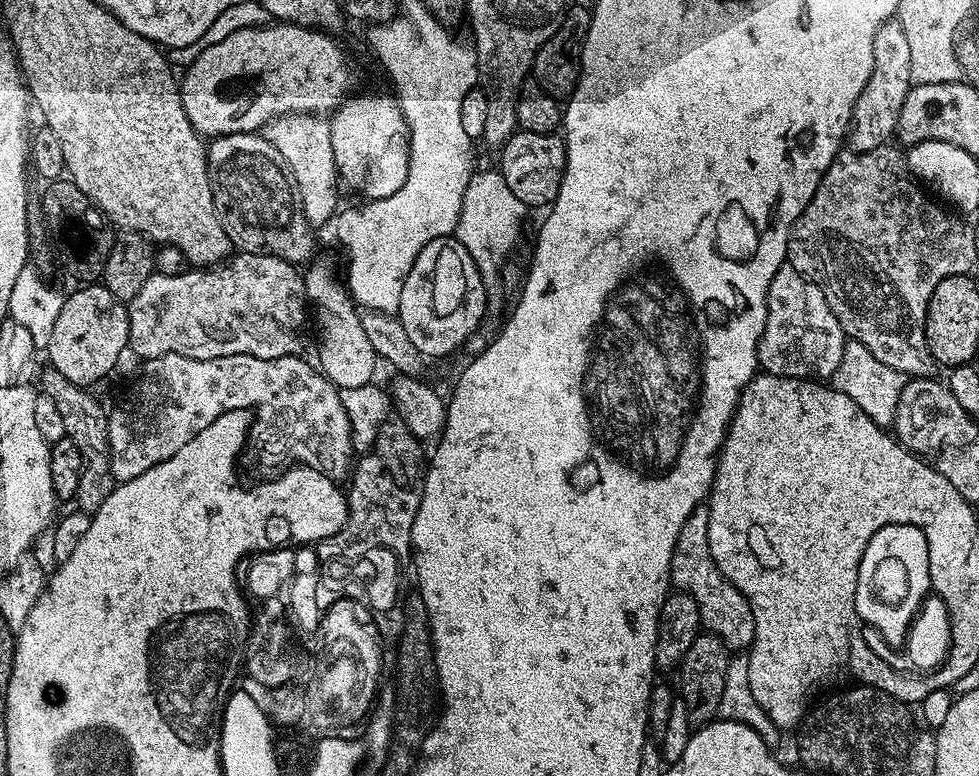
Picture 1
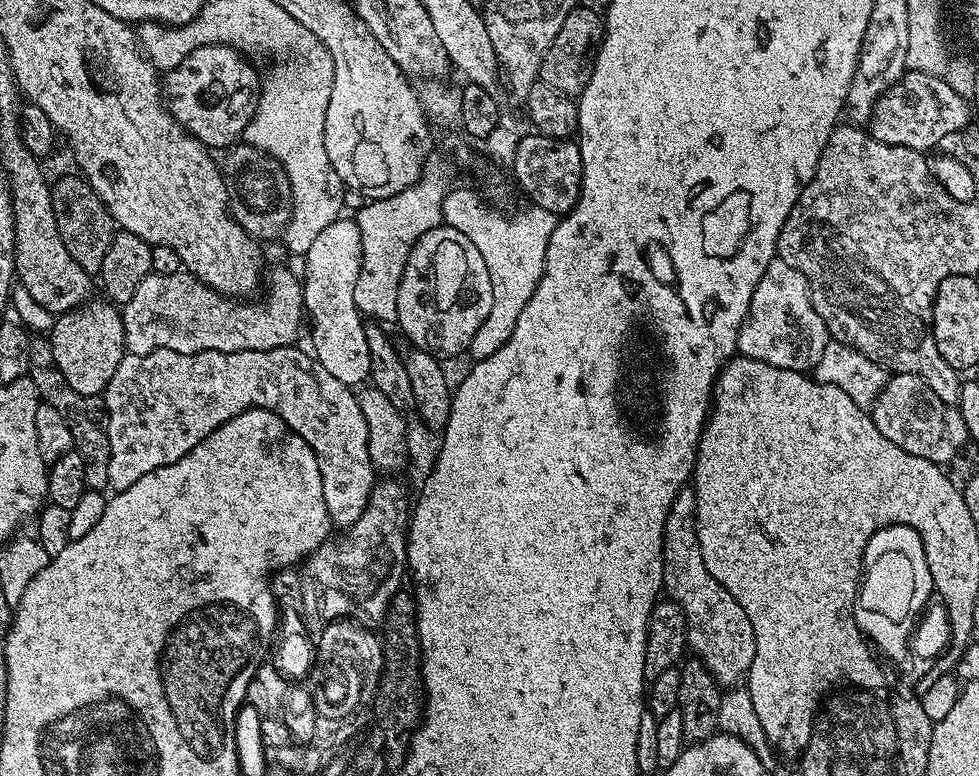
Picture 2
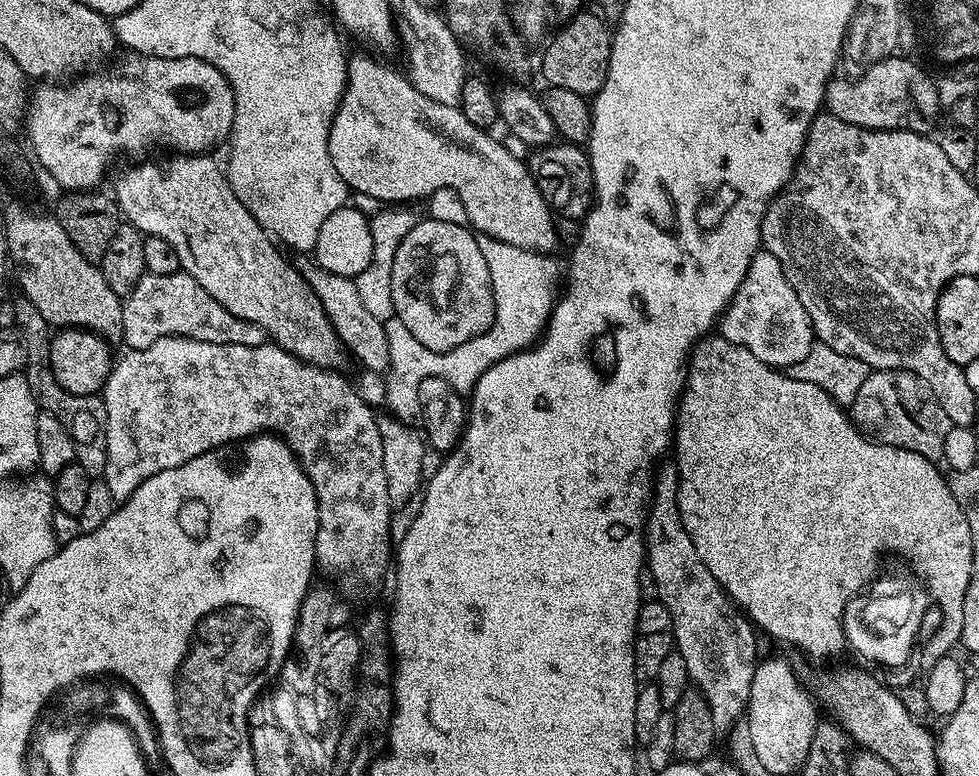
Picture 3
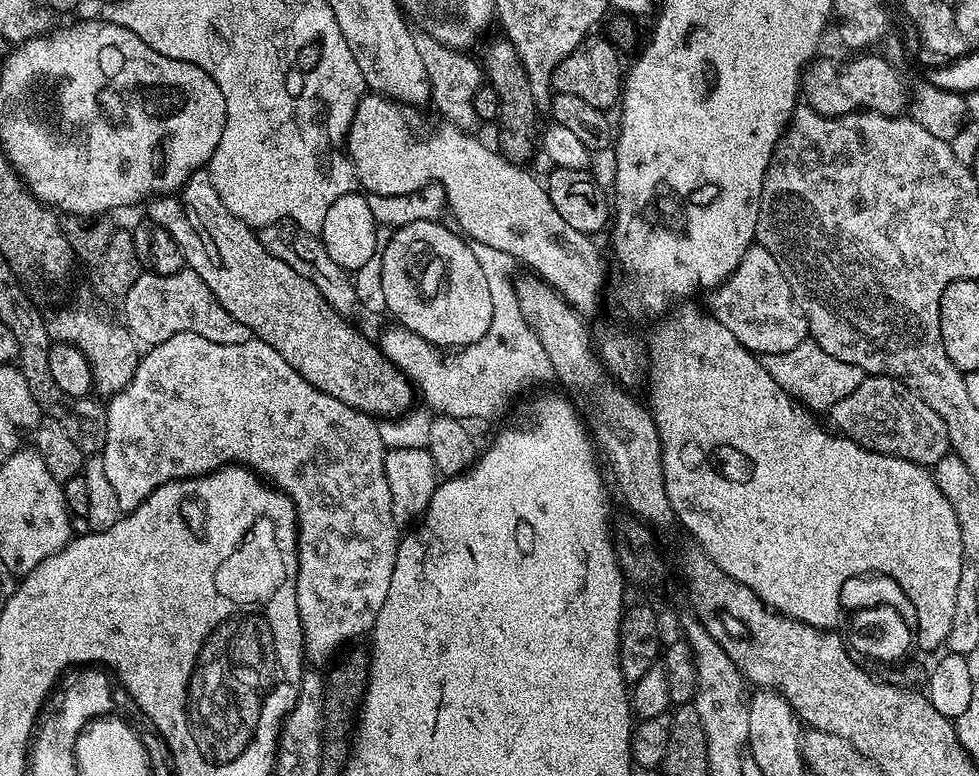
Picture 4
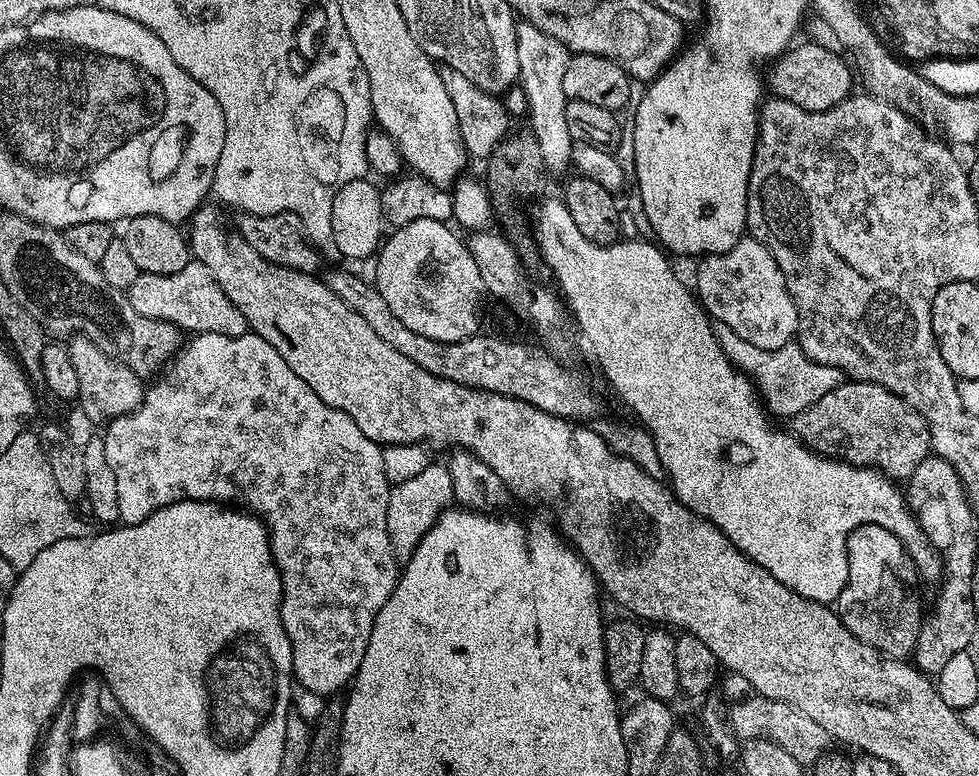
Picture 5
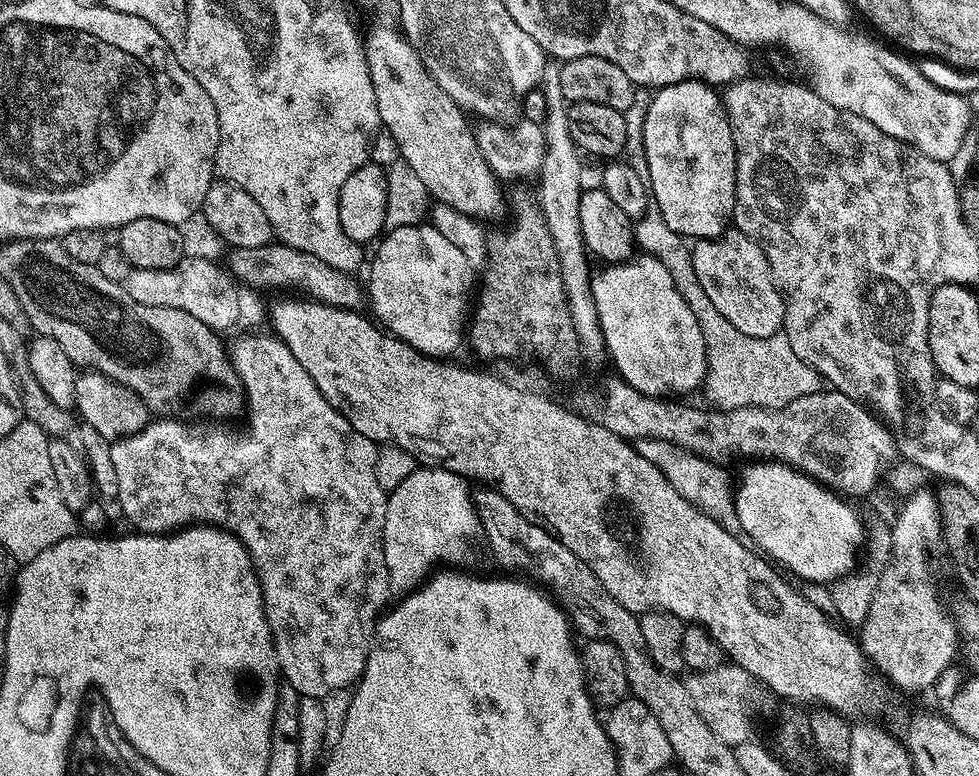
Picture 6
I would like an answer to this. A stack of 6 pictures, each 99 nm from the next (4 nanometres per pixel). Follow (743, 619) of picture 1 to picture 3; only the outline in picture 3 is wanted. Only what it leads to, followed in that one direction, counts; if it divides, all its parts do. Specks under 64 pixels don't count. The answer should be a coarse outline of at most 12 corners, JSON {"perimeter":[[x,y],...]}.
{"perimeter":[[675,467],[644,526],[646,572],[718,732],[747,711],[753,661],[682,526]]}

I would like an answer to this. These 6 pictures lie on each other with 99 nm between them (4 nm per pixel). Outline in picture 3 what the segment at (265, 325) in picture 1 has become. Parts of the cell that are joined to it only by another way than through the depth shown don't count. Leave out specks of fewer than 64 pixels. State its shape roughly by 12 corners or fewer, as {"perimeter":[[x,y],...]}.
{"perimeter":[[183,270],[146,274],[124,300],[123,343],[167,336],[262,346]]}

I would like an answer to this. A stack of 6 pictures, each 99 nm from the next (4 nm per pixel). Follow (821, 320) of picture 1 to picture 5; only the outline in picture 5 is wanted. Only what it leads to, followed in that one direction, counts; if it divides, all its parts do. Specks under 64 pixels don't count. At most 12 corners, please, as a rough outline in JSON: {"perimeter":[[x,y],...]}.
{"perimeter":[[766,245],[703,257],[694,292],[762,350],[793,343],[798,310]]}

